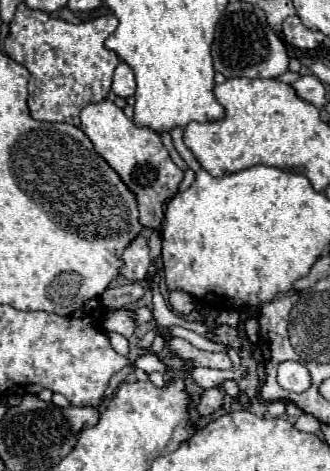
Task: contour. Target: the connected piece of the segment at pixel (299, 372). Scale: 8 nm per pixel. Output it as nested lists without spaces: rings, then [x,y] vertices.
[[[285,361],[285,363],[279,365],[277,381],[279,381],[279,385],[283,389],[295,391],[295,393],[301,393],[301,391],[305,391],[311,385],[309,371],[303,365],[295,363],[295,361]]]

